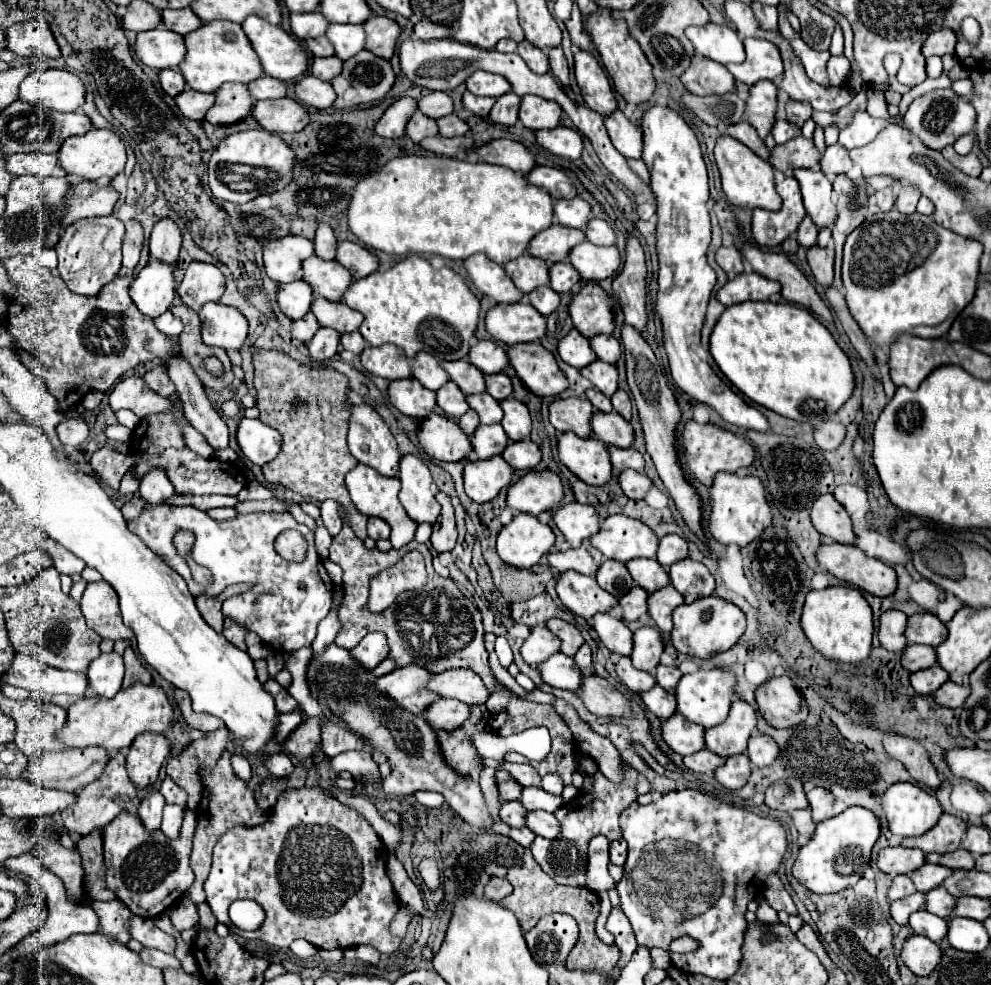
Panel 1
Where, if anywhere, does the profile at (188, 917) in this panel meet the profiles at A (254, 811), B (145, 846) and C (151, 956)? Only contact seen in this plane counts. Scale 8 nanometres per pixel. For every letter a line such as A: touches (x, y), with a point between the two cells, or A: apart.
A: touches (190, 900)
B: touches (175, 903)
C: apart

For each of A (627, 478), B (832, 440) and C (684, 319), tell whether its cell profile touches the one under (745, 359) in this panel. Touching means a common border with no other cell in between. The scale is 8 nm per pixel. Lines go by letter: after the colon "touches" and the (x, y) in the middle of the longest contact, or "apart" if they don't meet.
A: apart
B: touches (824, 420)
C: touches (751, 402)

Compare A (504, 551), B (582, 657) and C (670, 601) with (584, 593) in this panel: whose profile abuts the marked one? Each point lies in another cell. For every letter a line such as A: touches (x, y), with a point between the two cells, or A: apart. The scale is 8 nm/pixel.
A: apart
B: apart
C: apart

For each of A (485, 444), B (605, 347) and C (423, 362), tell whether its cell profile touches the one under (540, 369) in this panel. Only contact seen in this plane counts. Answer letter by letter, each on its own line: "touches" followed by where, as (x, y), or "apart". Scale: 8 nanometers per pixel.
A: apart
B: apart
C: apart

